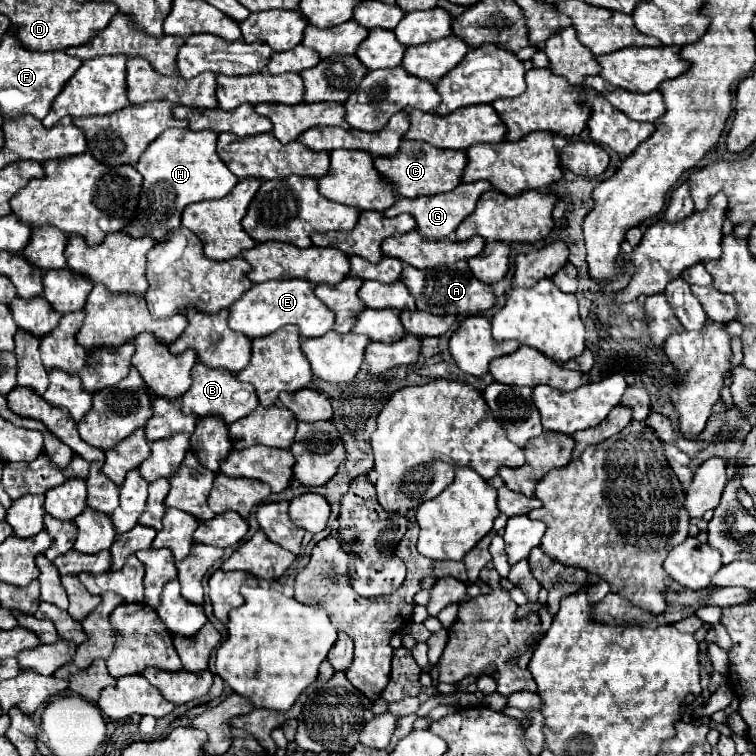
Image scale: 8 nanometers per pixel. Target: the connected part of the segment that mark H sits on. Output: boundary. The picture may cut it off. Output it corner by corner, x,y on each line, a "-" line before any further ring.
168,128
146,148
144,156
138,160
136,170
142,174
142,190
138,196
138,212
124,226
126,236
150,236
156,242
164,242
172,230
180,228
182,210
188,204
222,198
238,182
238,178
228,170
228,166
216,154
216,132
210,130
188,130
188,128

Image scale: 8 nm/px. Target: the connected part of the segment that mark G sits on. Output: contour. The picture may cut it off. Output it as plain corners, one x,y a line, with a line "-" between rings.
486,180
480,182
472,182
472,184
458,184
454,190
450,192
442,192
442,194
434,194
434,196
420,196
414,198
410,208
406,210
414,220
416,220
416,232
420,236
426,236
430,240
438,240
438,238
448,238
458,226
460,222
470,216
474,212
476,200
490,190
490,184
486,184

